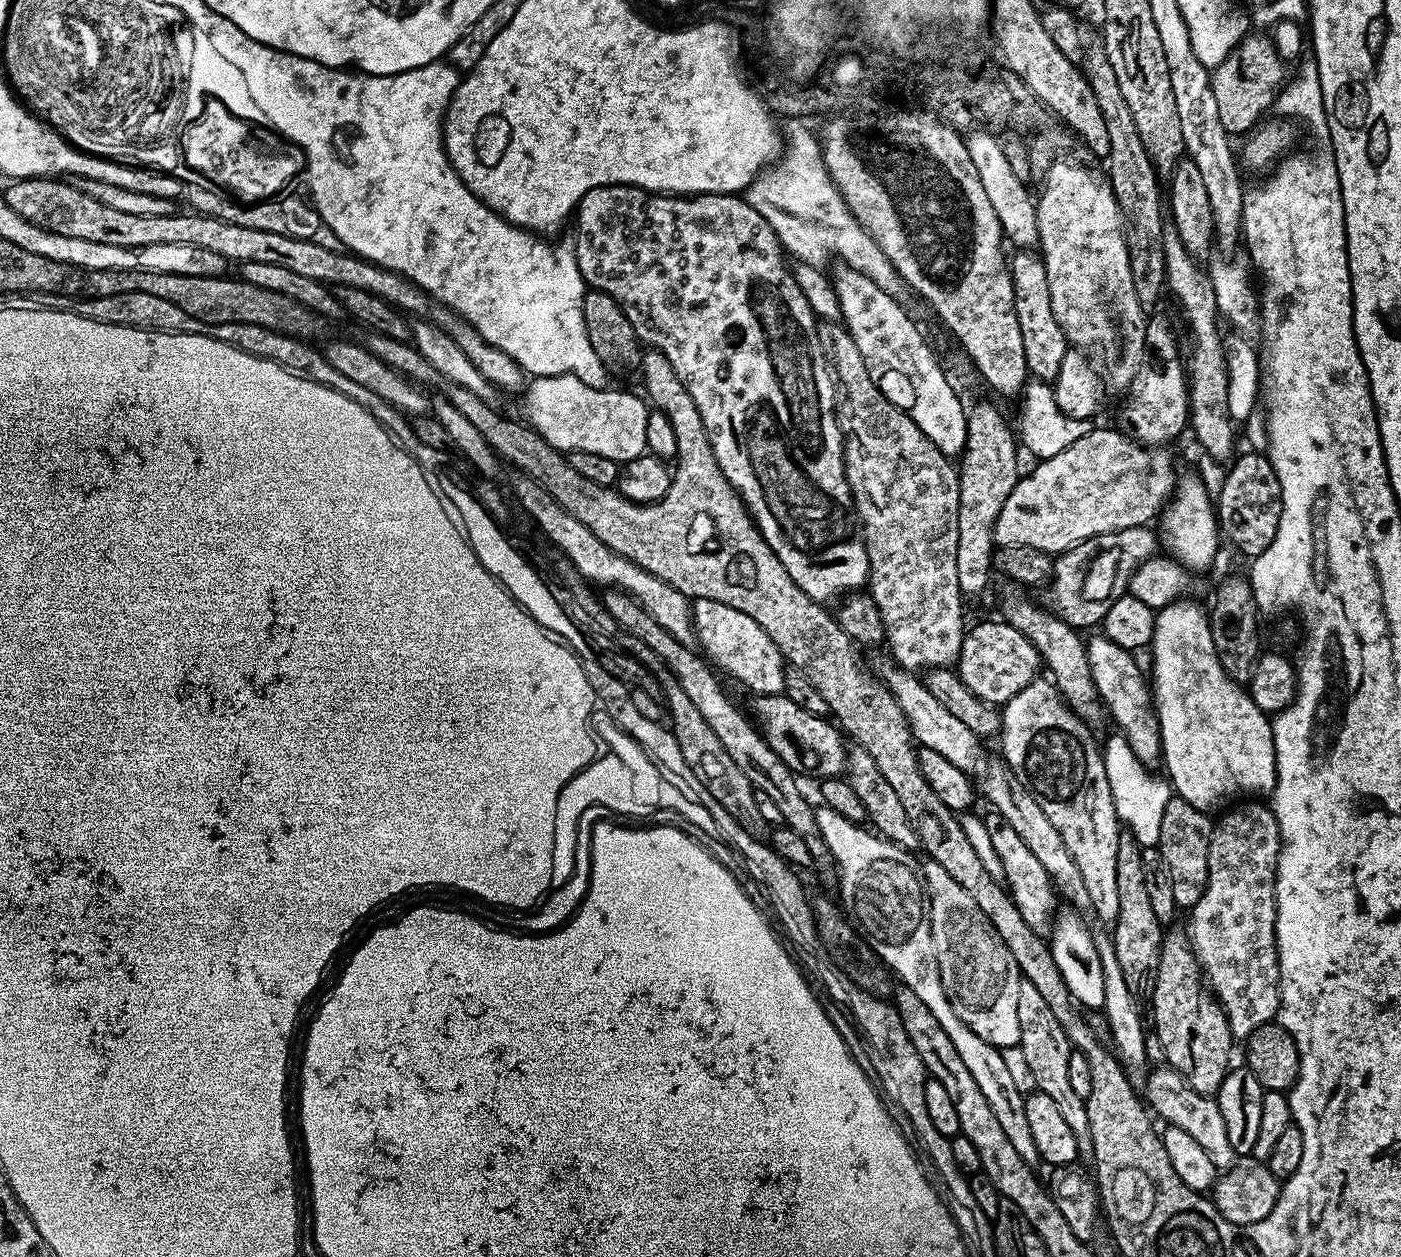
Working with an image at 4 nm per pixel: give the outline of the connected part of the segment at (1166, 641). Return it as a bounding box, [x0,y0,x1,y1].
[1150,598,1278,814]

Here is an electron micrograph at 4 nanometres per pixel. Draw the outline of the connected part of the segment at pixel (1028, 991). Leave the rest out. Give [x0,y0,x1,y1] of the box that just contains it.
[1018,978,1091,1157]

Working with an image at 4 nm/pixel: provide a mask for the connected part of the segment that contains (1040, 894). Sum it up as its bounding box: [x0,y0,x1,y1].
[983,810,1058,937]

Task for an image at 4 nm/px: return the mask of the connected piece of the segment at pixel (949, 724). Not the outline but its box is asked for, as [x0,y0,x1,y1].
[878,658,986,773]

